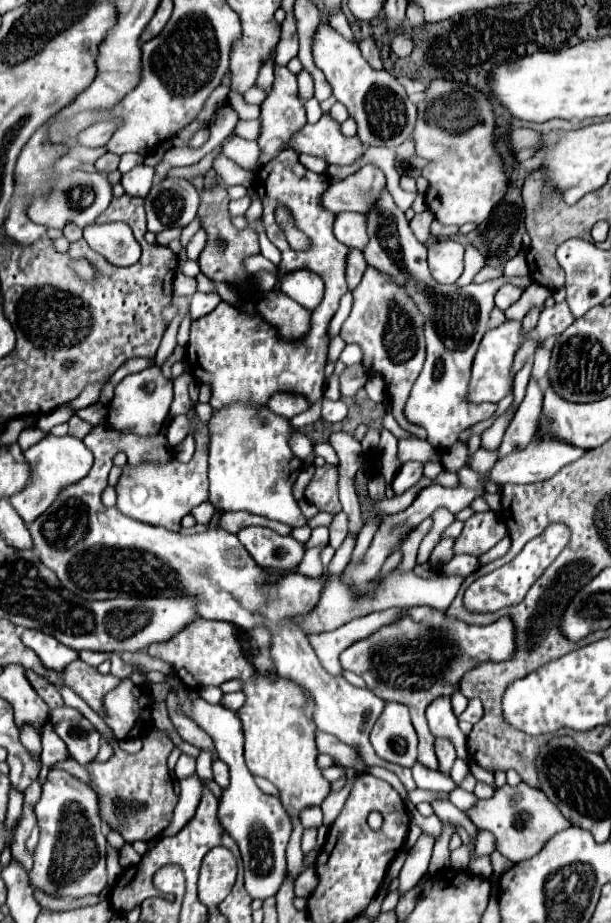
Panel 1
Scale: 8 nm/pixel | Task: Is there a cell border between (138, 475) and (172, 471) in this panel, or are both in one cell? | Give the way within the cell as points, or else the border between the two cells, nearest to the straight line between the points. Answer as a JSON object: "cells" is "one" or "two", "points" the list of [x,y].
{"cells":"one","points":[[157,479]]}

